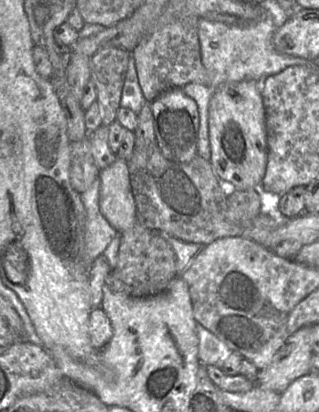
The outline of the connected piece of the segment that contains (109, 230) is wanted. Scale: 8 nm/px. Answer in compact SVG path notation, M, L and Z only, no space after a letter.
M96 178L91 186L81 194L86 211L85 247L90 263L100 256L118 234L118 231L102 215L99 207L100 179Z

